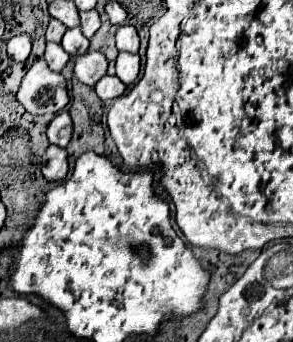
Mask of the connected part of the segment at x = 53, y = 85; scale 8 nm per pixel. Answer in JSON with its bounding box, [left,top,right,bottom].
[17,59,69,115]

